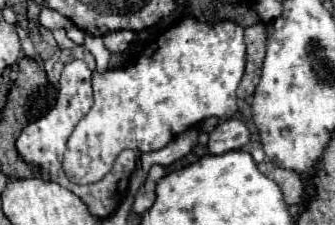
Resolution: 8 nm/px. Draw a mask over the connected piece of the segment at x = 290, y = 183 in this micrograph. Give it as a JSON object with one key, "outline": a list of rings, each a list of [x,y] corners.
{"outline":[[[265,163],[261,165],[261,171],[265,171],[265,175],[281,187],[283,199],[287,205],[295,205],[295,203],[303,201],[303,193],[305,193],[303,181],[295,171],[281,169],[281,167],[265,167]]]}

